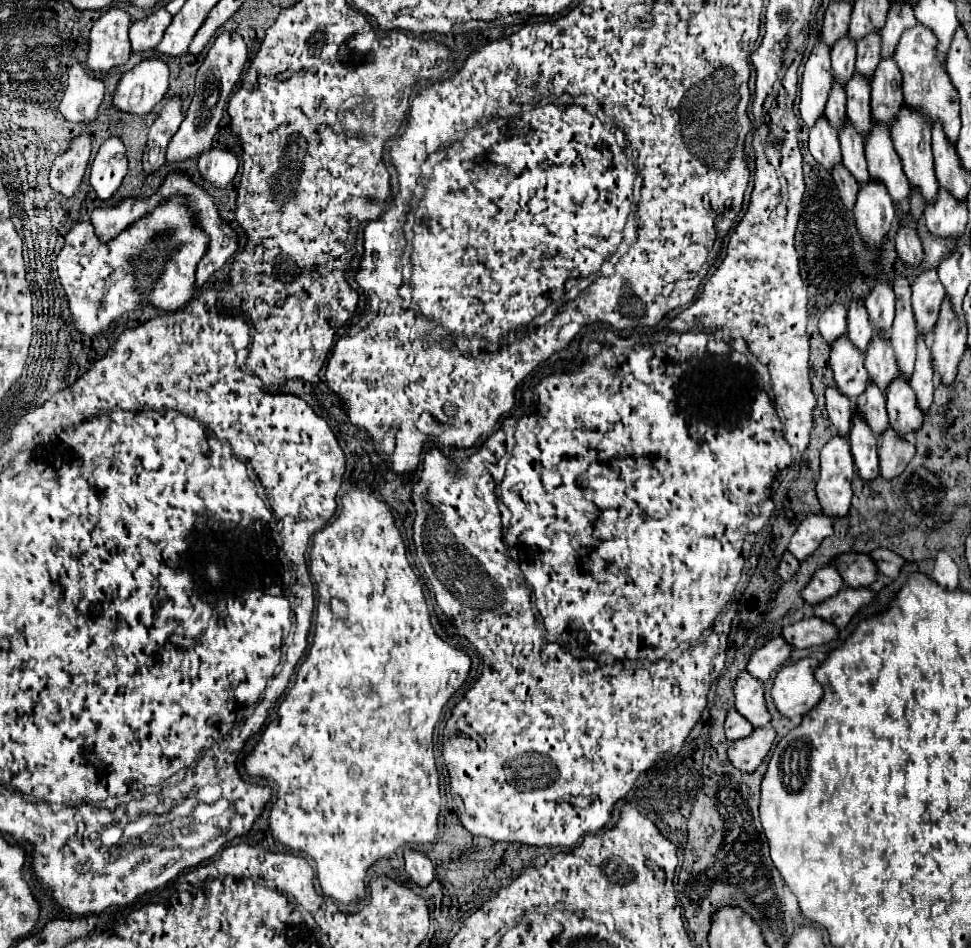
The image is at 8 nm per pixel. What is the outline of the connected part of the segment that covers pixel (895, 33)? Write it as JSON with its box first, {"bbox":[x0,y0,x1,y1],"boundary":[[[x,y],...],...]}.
{"bbox":[882,2,916,56],"boundary":[[[890,2],[886,24],[882,28],[882,56],[894,54],[898,38],[902,36],[902,30],[916,24],[912,4],[908,2]]]}

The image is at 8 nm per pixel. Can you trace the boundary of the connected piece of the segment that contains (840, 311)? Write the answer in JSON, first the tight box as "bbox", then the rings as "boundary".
{"bbox":[818,302,848,344],"boundary":[[[832,302],[826,308],[826,312],[820,316],[818,328],[820,328],[820,334],[824,336],[824,340],[828,344],[832,344],[834,338],[838,338],[842,332],[846,332],[846,314],[848,314],[846,304]]]}

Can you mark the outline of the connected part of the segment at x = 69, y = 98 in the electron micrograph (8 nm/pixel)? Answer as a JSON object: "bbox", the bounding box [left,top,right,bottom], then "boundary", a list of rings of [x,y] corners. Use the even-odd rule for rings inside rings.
{"bbox":[60,62,104,122],"boundary":[[[80,62],[70,68],[68,88],[60,102],[60,112],[68,122],[90,122],[104,98],[104,84],[100,78],[88,74]]]}

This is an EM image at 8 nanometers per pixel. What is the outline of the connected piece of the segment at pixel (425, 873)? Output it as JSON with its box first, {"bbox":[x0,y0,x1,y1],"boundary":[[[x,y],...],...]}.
{"bbox":[404,850,434,886],"boundary":[[[404,850],[404,860],[406,860],[406,872],[412,882],[418,886],[428,886],[434,878],[434,866],[430,858],[424,852],[418,850]]]}

